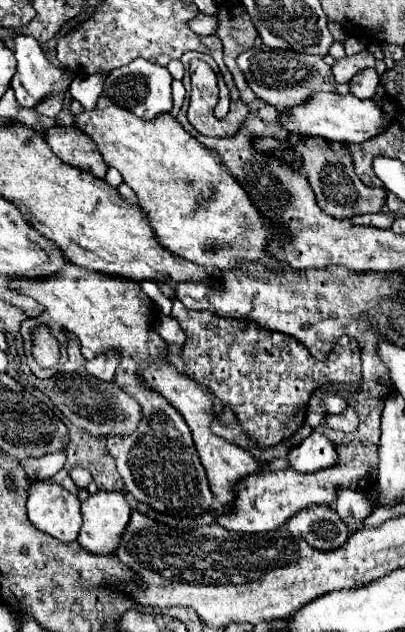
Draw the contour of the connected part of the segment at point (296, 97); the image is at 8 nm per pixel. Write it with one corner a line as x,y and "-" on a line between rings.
252,47
238,57
238,67
242,69
248,87
256,93
258,99
274,105
276,109
292,109
296,105
306,103
318,91
336,91
350,93
348,85
338,85
332,77
332,67
322,61
320,55
308,55
298,51
284,49
268,49
268,47

